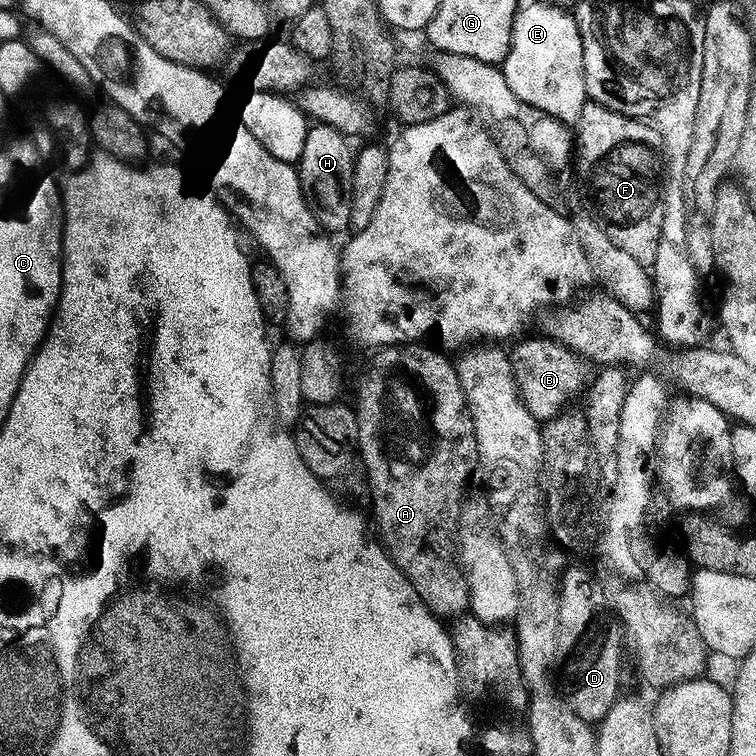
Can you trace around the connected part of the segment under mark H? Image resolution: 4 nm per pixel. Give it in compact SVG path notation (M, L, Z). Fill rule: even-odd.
M313 123L306 134L306 142L298 161L304 198L320 227L329 234L337 234L336 232L347 229L350 225L354 148L348 144L351 144L349 137L343 136L330 125Z

